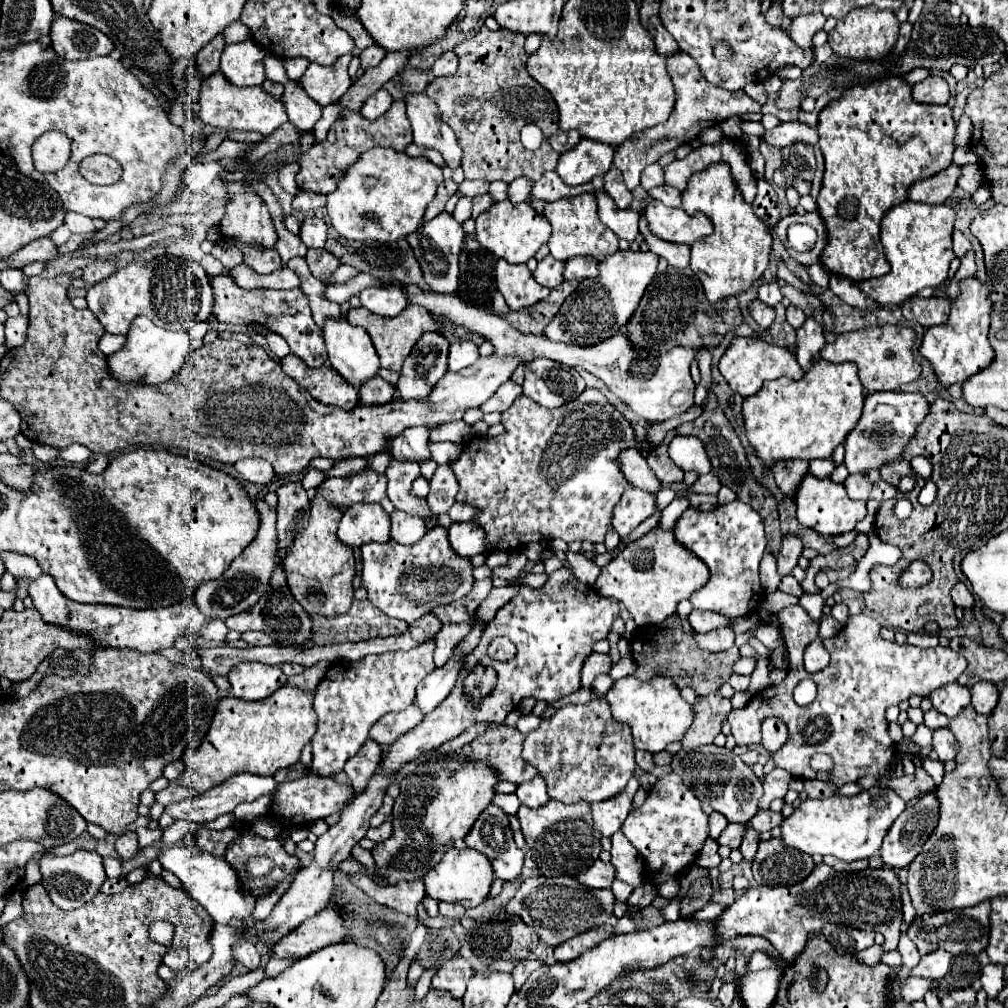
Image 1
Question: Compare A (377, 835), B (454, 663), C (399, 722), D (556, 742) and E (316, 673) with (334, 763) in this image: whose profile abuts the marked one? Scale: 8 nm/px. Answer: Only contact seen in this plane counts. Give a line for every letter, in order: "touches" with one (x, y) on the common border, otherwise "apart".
A: apart
B: touches (418, 685)
C: touches (385, 714)
D: apart
E: touches (322, 677)

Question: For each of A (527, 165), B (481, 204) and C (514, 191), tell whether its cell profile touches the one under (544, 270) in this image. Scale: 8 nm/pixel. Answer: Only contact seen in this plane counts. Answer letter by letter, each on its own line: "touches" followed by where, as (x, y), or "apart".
A: apart
B: apart
C: apart

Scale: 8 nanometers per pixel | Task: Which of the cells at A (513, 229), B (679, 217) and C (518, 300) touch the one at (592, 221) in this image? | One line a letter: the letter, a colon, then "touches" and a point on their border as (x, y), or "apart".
A: touches (550, 226)
B: apart
C: apart

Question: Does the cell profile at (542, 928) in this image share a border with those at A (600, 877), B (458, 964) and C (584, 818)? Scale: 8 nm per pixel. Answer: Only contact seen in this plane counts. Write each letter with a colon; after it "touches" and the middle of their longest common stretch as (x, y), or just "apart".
A: touches (591, 886)
B: apart
C: touches (558, 875)

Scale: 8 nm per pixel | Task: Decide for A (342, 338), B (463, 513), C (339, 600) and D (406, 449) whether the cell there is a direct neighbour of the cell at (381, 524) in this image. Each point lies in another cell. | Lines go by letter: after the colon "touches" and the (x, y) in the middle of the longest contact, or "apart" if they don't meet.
A: apart
B: apart
C: touches (338, 537)
D: apart

